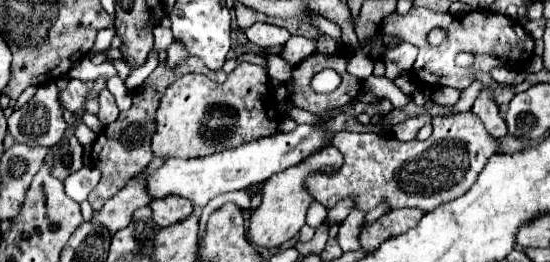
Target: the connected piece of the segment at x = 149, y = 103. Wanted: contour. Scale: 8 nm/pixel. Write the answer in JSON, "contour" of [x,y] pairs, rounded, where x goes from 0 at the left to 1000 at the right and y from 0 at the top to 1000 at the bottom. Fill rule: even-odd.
{"contour":[[[355,214],[329,229],[318,260],[307,260],[304,229],[289,229],[285,260],[271,282],[271,298],[253,336],[242,344],[242,405],[231,427],[220,427],[209,466],[195,473],[184,496],[184,511],[169,542],[169,573],[165,573],[165,611],[184,649],[184,687],[162,740],[162,779],[169,786],[169,802],[187,794],[187,779],[202,748],[209,748],[209,733],[216,733],[242,672],[249,672],[253,656],[260,656],[267,641],[267,626],[278,603],[275,595],[275,519],[282,511],[282,420],[289,405],[289,382],[300,359],[300,344],[307,336],[307,321],[315,321],[322,298],[329,298],[333,282],[344,282],[344,275],[373,282],[376,298],[384,298],[395,321],[405,321],[413,305],[413,282],[405,267],[376,267],[376,252],[369,237],[362,237],[362,221],[355,221]]]}

